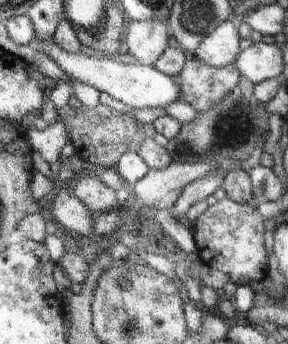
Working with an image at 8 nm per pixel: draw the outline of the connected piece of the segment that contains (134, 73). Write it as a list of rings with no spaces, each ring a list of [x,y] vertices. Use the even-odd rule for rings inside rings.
[[[42,40],[40,51],[43,51],[58,64],[58,67],[66,73],[71,80],[90,84],[100,93],[106,92],[110,97],[118,99],[133,107],[133,109],[144,109],[147,107],[162,107],[163,109],[169,103],[179,99],[178,84],[171,76],[162,73],[156,69],[154,65],[145,66],[138,64],[123,64],[121,61],[114,60],[108,55],[95,53],[94,55],[86,55],[86,53],[68,53],[59,45],[50,40]]]

